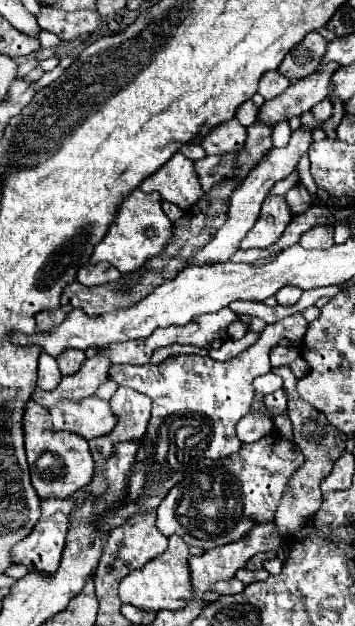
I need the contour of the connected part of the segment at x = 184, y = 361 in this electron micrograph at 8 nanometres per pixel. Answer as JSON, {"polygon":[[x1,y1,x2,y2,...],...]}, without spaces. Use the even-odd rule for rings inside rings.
{"polygon":[[300,313,266,325,260,331,260,339,252,347,228,361,214,361,200,355,176,355,160,365,112,365,110,379,114,379,118,385,146,393,152,399,152,417,142,439,142,449,138,449,134,479,130,479,130,499,126,499,126,507,104,515,100,527,110,531,112,527,122,525,134,513,158,509,166,491,170,491,174,483,182,481,200,459,208,457,216,461,238,453,242,443,236,437,236,423,252,409,252,381,272,371,268,359,272,347,276,347,282,339,302,339,306,327,308,323],[180,427,190,431,176,431]]}

